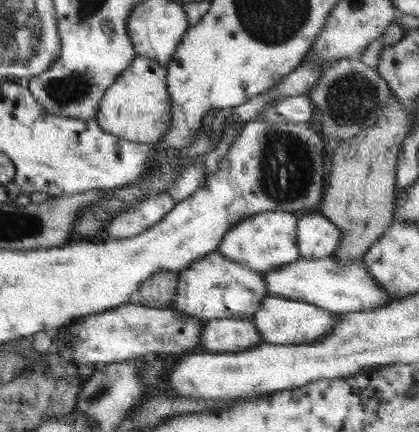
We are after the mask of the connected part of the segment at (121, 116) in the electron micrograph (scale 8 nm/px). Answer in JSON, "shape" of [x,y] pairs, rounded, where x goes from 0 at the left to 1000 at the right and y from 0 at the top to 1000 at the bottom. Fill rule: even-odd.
{"shape":[[[327,130],[248,215],[222,271],[243,301],[313,329],[368,333],[411,294],[411,231],[396,194],[394,155],[363,137]]]}

